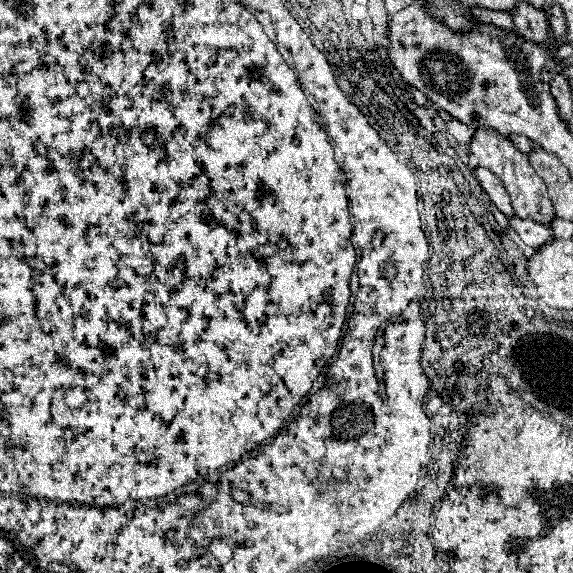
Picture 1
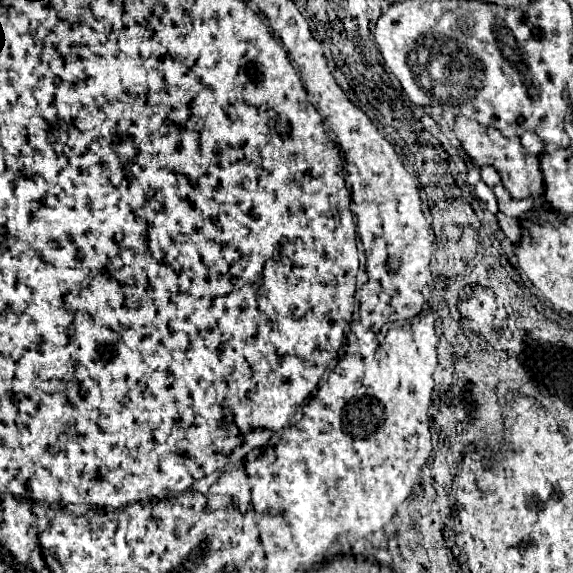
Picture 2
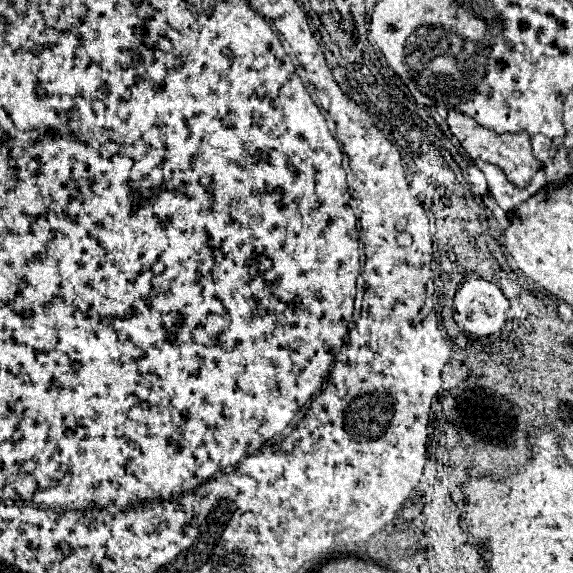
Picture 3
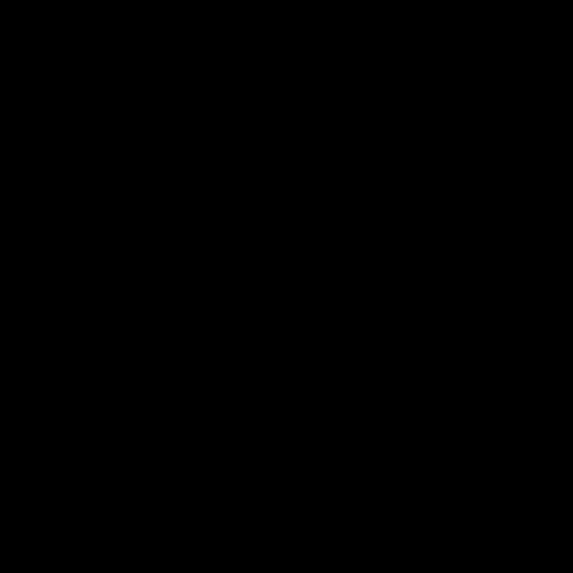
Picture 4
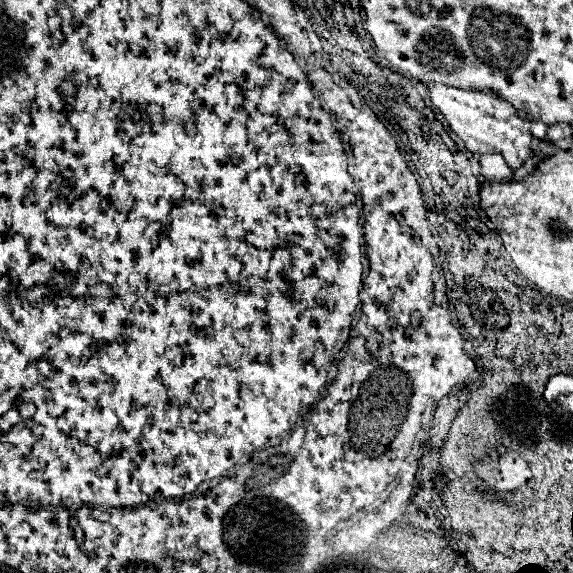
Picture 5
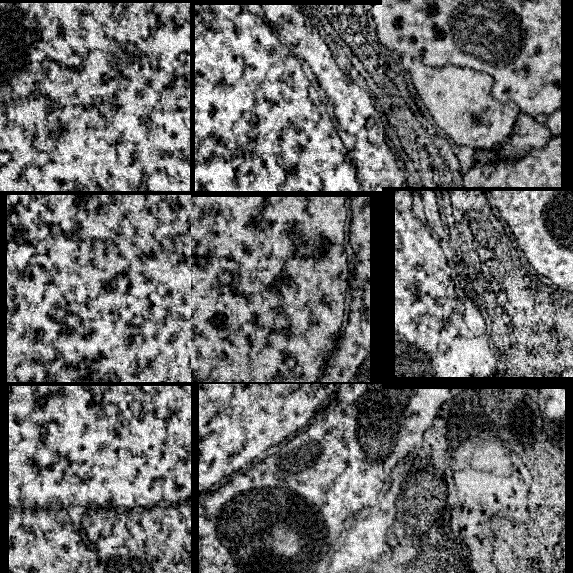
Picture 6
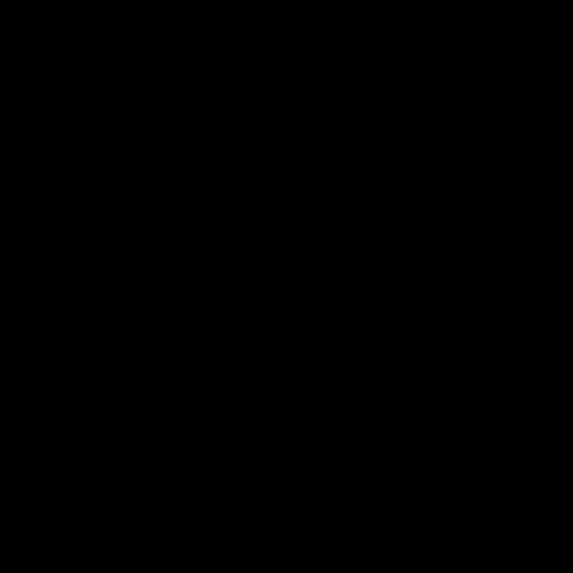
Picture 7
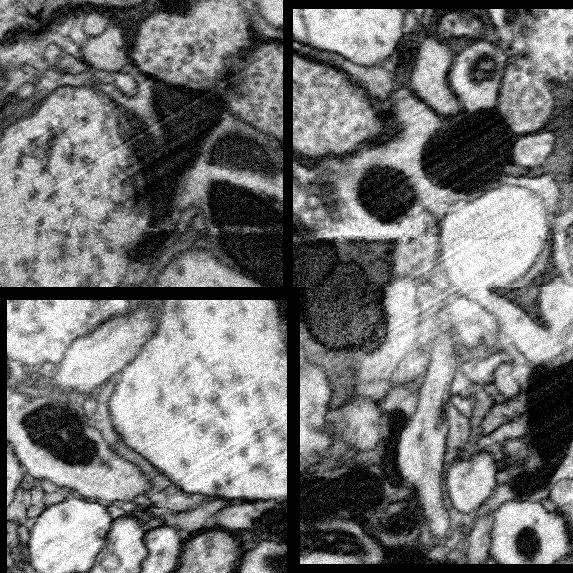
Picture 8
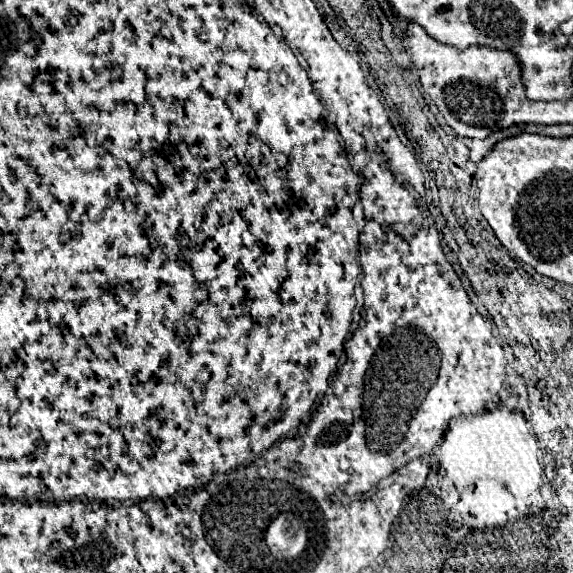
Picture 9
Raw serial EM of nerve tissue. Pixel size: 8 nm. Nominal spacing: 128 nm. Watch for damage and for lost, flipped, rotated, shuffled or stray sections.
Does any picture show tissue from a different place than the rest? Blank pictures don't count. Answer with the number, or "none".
8

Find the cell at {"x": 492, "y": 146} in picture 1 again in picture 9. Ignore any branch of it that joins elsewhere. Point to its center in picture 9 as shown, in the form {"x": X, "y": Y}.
{"x": 480, "y": 90}

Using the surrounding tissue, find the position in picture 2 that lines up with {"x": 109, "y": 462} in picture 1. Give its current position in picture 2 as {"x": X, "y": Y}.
{"x": 109, "y": 462}

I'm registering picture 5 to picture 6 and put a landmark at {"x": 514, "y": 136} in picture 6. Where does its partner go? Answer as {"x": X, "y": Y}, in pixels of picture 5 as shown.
{"x": 527, "y": 140}

